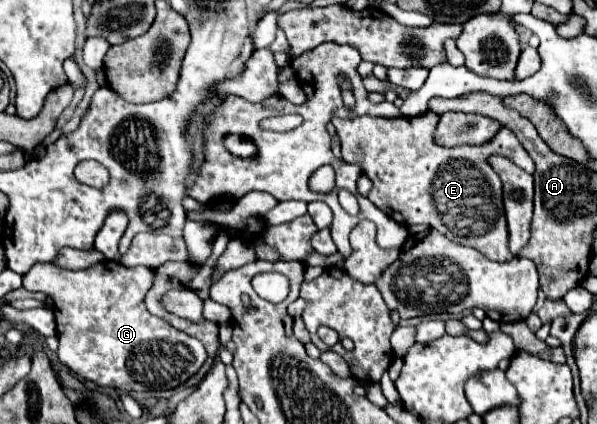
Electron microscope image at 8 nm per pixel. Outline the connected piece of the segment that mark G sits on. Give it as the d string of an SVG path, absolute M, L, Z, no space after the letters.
M102 261L82 271L70 271L56 265L36 263L24 275L26 289L38 289L54 297L56 335L60 341L58 359L70 371L86 381L94 381L100 387L114 387L124 391L168 391L186 383L206 361L204 345L174 329L160 317L146 311L144 293L152 285L152 269L148 267L124 267L114 261Z

